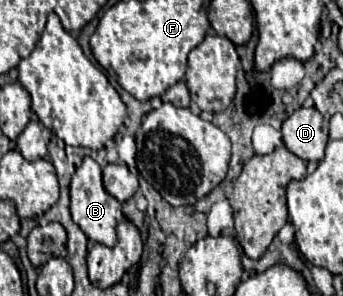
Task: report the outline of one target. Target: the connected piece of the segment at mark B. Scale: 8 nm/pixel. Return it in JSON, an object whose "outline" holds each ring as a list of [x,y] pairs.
{"outline":[[[90,156],[84,158],[82,166],[76,168],[74,176],[72,176],[72,184],[70,184],[70,214],[72,220],[82,228],[82,232],[104,246],[114,246],[116,244],[116,218],[124,218],[122,216],[122,206],[120,202],[110,196],[104,186],[102,186],[102,168],[98,166],[96,160],[92,160]]]}

